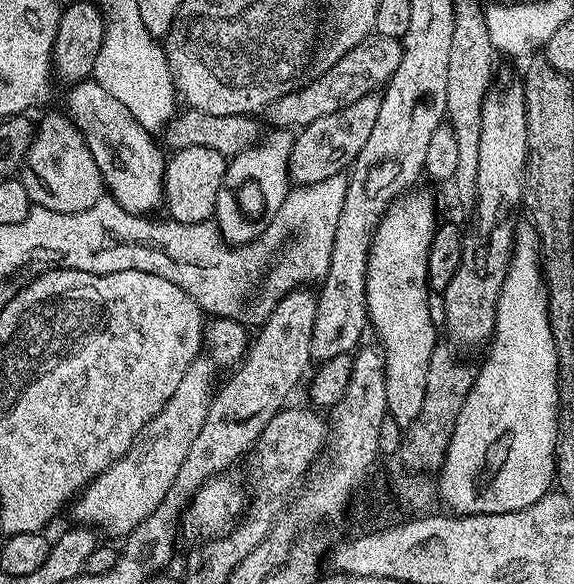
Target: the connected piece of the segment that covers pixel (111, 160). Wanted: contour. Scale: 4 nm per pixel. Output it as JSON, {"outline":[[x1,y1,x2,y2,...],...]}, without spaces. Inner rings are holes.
{"outline":[[76,85,71,88,72,92,68,95,67,118,72,120,72,124,84,135,86,145,94,157,94,161,100,170,100,176,104,179,107,194,118,201,124,209,135,215,152,213,157,206,161,206,164,198,164,164,166,155,154,140,153,132,146,130,134,117,130,117,130,109,126,105,121,105,115,97,110,97,106,89,95,85]]}

